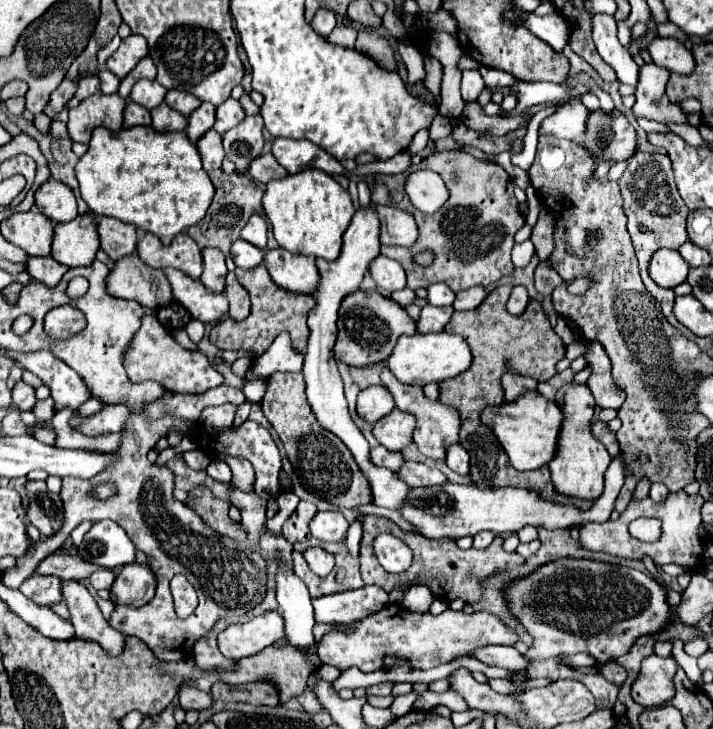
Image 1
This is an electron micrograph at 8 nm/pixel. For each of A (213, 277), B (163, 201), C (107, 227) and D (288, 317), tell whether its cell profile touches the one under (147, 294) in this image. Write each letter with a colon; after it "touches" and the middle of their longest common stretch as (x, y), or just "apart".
A: apart
B: apart
C: touches (125, 256)
D: apart

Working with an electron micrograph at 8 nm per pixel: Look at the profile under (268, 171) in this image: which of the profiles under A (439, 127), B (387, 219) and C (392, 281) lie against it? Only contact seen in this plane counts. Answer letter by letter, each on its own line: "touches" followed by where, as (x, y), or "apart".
A: apart
B: apart
C: apart

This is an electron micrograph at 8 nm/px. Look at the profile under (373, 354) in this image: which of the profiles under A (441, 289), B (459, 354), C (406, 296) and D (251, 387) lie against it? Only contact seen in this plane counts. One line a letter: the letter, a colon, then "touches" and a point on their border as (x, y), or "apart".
A: apart
B: touches (397, 340)
C: touches (395, 301)
D: apart

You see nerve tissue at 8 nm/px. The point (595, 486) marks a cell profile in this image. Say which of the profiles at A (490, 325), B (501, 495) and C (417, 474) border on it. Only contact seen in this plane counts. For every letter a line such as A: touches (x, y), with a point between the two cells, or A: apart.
A: touches (552, 481)
B: touches (604, 480)
C: apart

